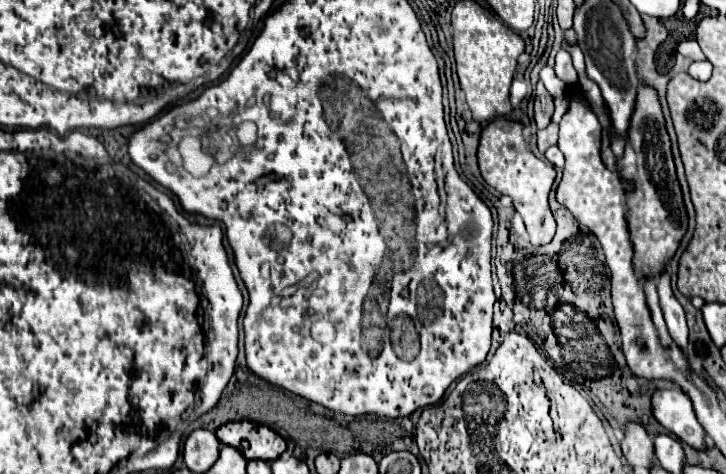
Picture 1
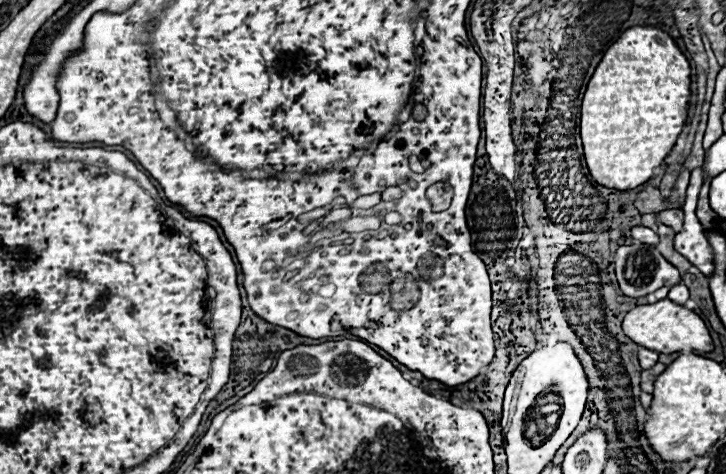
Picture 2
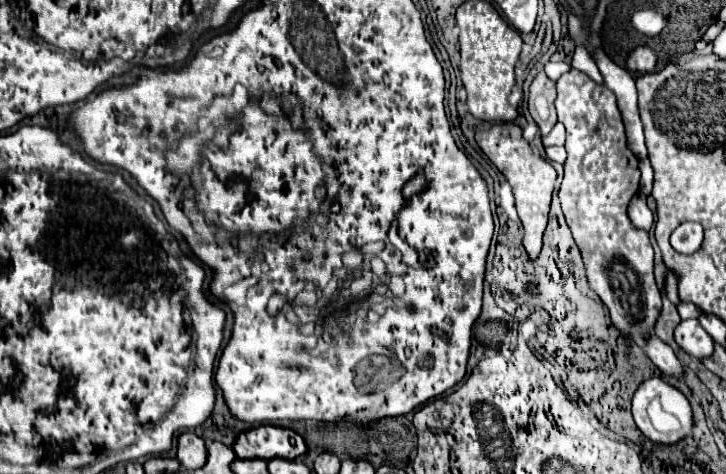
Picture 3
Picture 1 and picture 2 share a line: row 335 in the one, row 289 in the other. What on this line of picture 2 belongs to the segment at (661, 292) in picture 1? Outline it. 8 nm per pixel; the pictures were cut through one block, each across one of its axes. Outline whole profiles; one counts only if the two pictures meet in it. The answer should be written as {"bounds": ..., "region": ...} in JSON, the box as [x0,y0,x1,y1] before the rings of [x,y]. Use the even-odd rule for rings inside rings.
{"bounds":[668,284,688,304],"region":[[[676,284],[676,286],[672,286],[672,288],[670,288],[668,298],[670,298],[670,300],[674,300],[676,304],[684,304],[684,302],[688,300],[688,288],[686,288],[684,284]]]}

